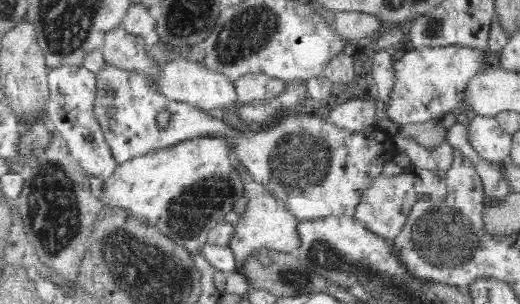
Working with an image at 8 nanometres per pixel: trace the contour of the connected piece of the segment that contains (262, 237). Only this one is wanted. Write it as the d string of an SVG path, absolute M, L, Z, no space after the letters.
M243 169L244 181L246 181L246 198L248 204L243 219L236 224L237 232L230 246L236 253L236 260L243 259L244 253L251 248L272 248L273 251L293 254L303 245L302 234L299 232L299 220L290 212L285 202L277 199L269 190L257 183Z

